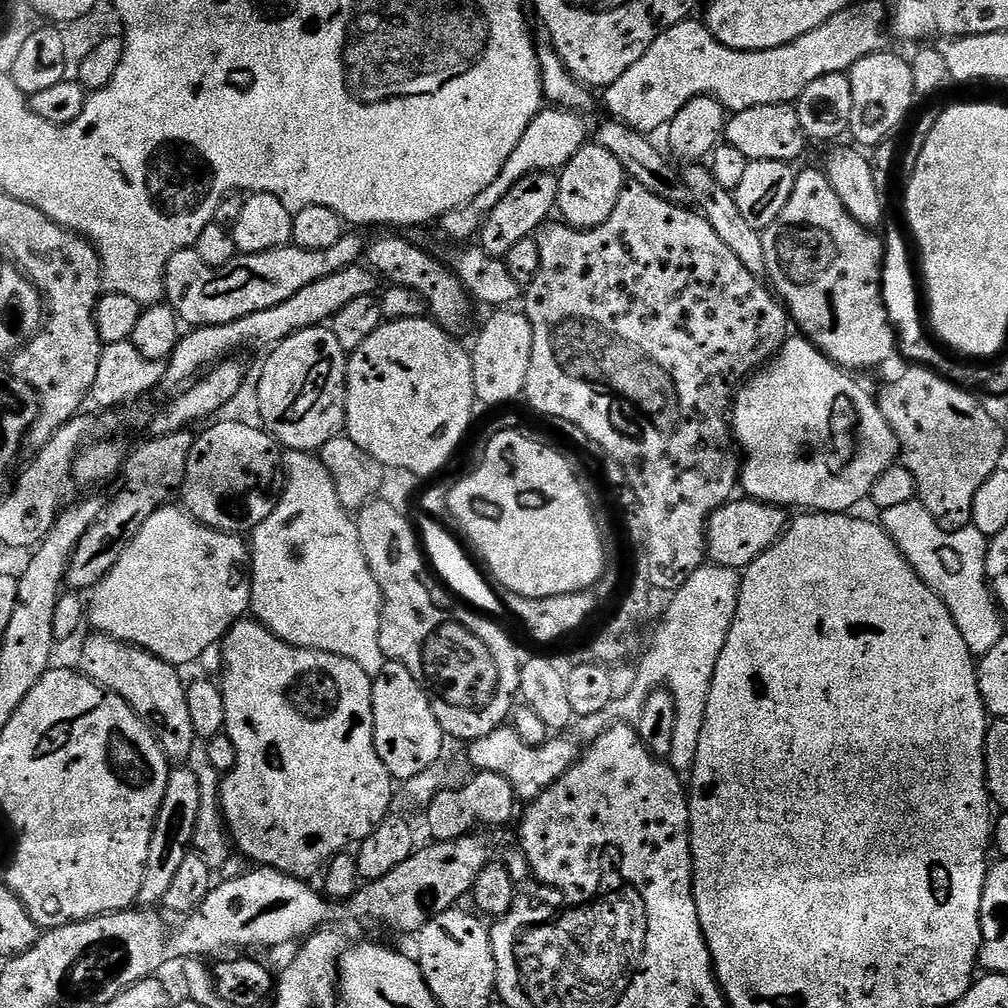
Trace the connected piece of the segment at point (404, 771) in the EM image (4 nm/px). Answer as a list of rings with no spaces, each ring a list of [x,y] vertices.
[[[399,662],[385,663],[382,674],[372,682],[372,709],[374,710],[374,742],[378,758],[386,766],[393,781],[403,782],[422,774],[445,751],[446,737],[434,718],[423,686]]]

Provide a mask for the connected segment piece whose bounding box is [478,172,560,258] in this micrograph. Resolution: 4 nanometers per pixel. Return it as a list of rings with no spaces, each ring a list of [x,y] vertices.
[[[535,172],[514,182],[514,186],[510,186],[506,193],[506,198],[502,198],[502,202],[498,202],[498,206],[494,206],[494,210],[490,210],[490,214],[484,219],[484,225],[478,233],[479,247],[485,248],[491,256],[503,258],[517,242],[522,242],[522,238],[539,232],[551,217],[548,215],[557,211],[559,181],[557,173]]]

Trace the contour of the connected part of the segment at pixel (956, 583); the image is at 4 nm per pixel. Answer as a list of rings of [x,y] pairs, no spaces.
[[[919,499],[902,502],[902,506],[885,508],[879,513],[879,516],[879,523],[896,543],[905,562],[915,570],[918,578],[922,578],[922,582],[927,588],[934,590],[934,594],[938,594],[938,598],[942,598],[946,610],[950,610],[950,614],[972,655],[979,658],[990,654],[990,650],[994,650],[994,646],[998,646],[998,642],[1006,635],[1006,628],[1004,628],[1005,617],[1000,611],[1000,605],[996,603],[996,597],[993,596],[992,590],[988,586],[989,537],[984,536],[977,528],[971,526],[960,528],[956,532],[949,532],[933,518],[930,510],[926,510],[926,506],[921,504]]]

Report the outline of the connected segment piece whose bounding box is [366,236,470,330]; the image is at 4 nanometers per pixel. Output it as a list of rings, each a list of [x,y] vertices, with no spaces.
[[[380,236],[373,244],[371,241],[366,248],[366,260],[373,272],[388,279],[389,285],[397,284],[418,290],[418,294],[422,294],[428,304],[431,319],[441,328],[453,330],[452,328],[460,328],[467,322],[470,297],[445,261],[443,264],[442,261],[435,260],[430,253],[423,252],[418,245],[411,244],[400,236]]]

